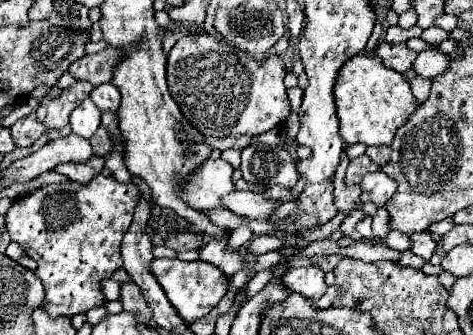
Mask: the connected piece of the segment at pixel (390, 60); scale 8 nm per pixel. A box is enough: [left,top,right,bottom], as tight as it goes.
[374,43,416,73]

